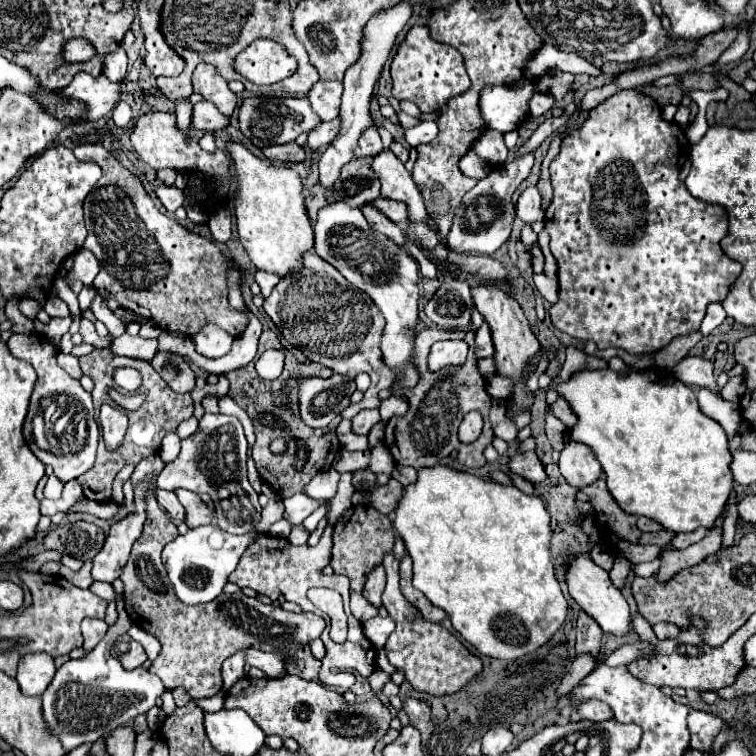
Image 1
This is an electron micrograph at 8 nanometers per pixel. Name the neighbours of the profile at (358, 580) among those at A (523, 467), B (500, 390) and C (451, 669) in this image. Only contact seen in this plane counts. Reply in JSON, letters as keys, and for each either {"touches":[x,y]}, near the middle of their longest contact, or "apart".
{"A":"apart","B":"apart","C":{"touches":[385,555]}}

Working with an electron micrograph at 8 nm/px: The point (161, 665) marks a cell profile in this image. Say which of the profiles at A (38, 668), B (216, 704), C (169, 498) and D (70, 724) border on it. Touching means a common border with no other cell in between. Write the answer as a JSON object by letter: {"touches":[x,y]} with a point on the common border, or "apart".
{"A":"apart","B":{"touches":[208,697]},"C":{"touches":[162,507]},"D":{"touches":[160,678]}}

